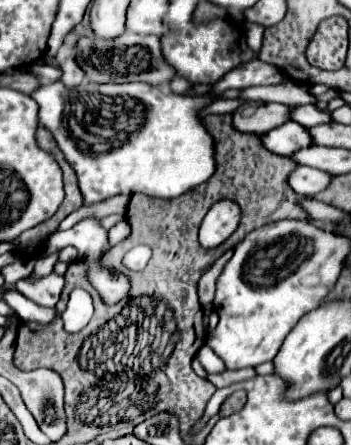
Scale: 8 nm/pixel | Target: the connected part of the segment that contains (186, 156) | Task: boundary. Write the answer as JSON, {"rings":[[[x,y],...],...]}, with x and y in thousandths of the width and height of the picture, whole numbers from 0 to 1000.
{"rings":[[[724,130],[650,162],[638,180],[610,189],[604,211],[570,220],[467,211],[456,198],[410,184],[239,184],[211,198],[154,184],[114,193],[91,216],[114,234],[114,279],[142,292],[188,364],[222,396],[234,463],[256,463],[330,436],[370,440],[387,431],[444,445],[501,445],[547,427],[547,418],[581,413],[581,396],[610,391],[615,364],[604,355],[604,310],[593,310],[564,247],[638,202],[789,191],[809,180],[795,153]]]}

